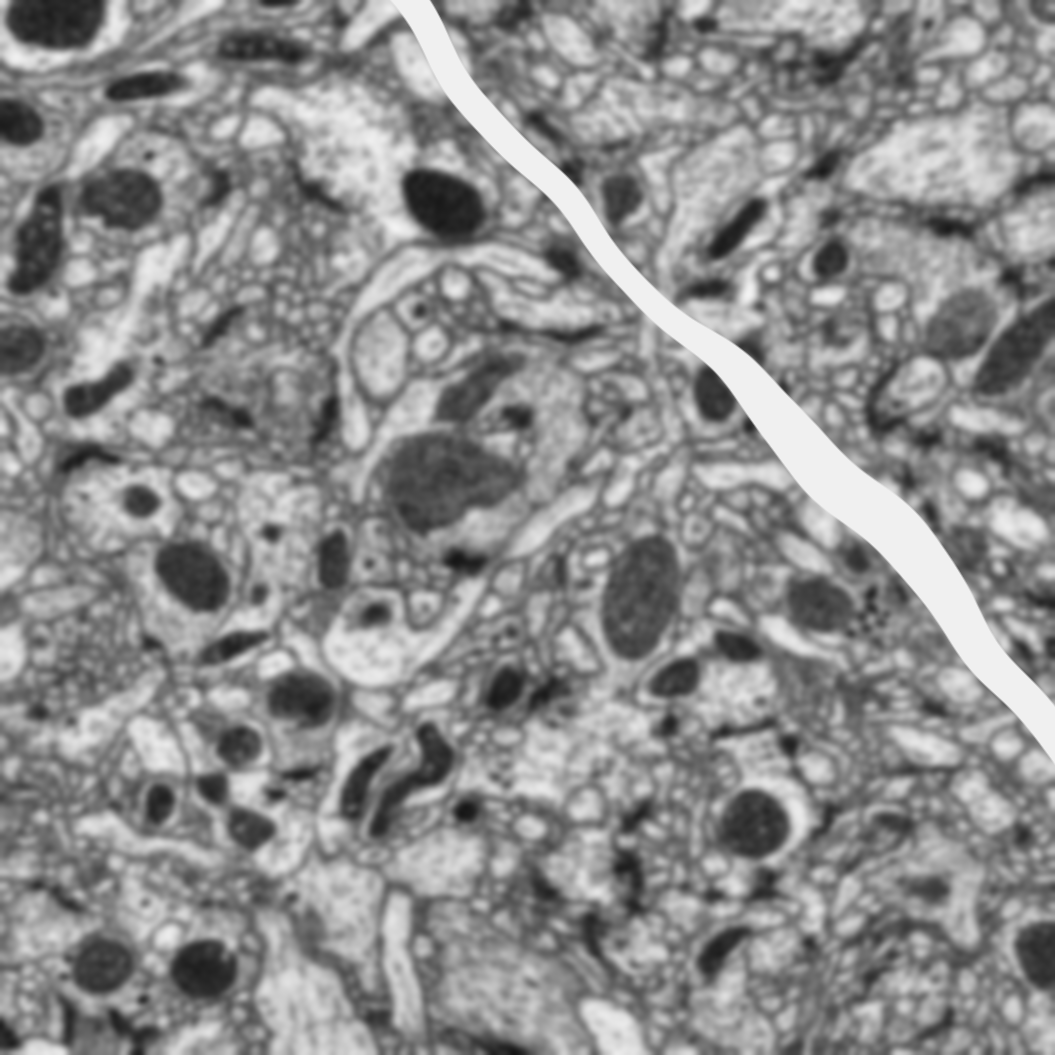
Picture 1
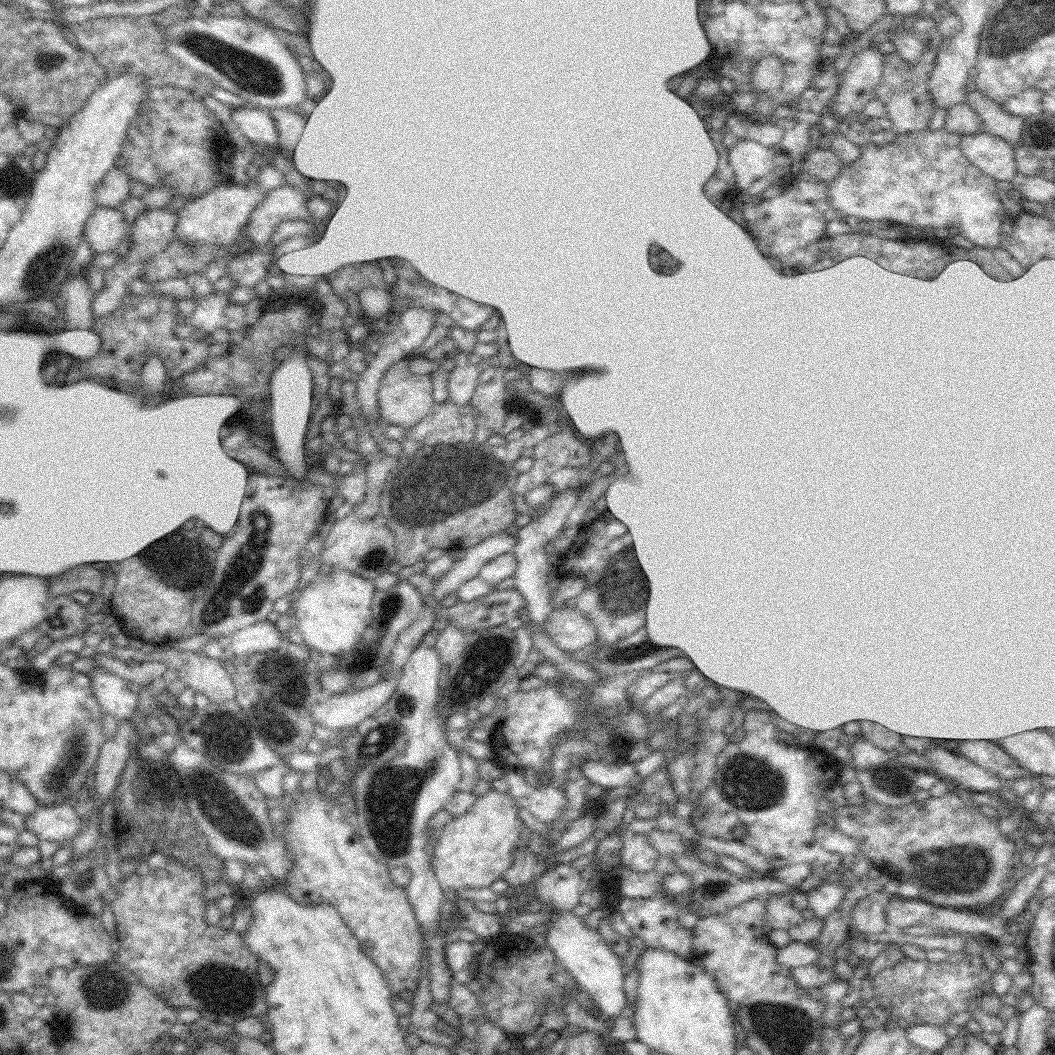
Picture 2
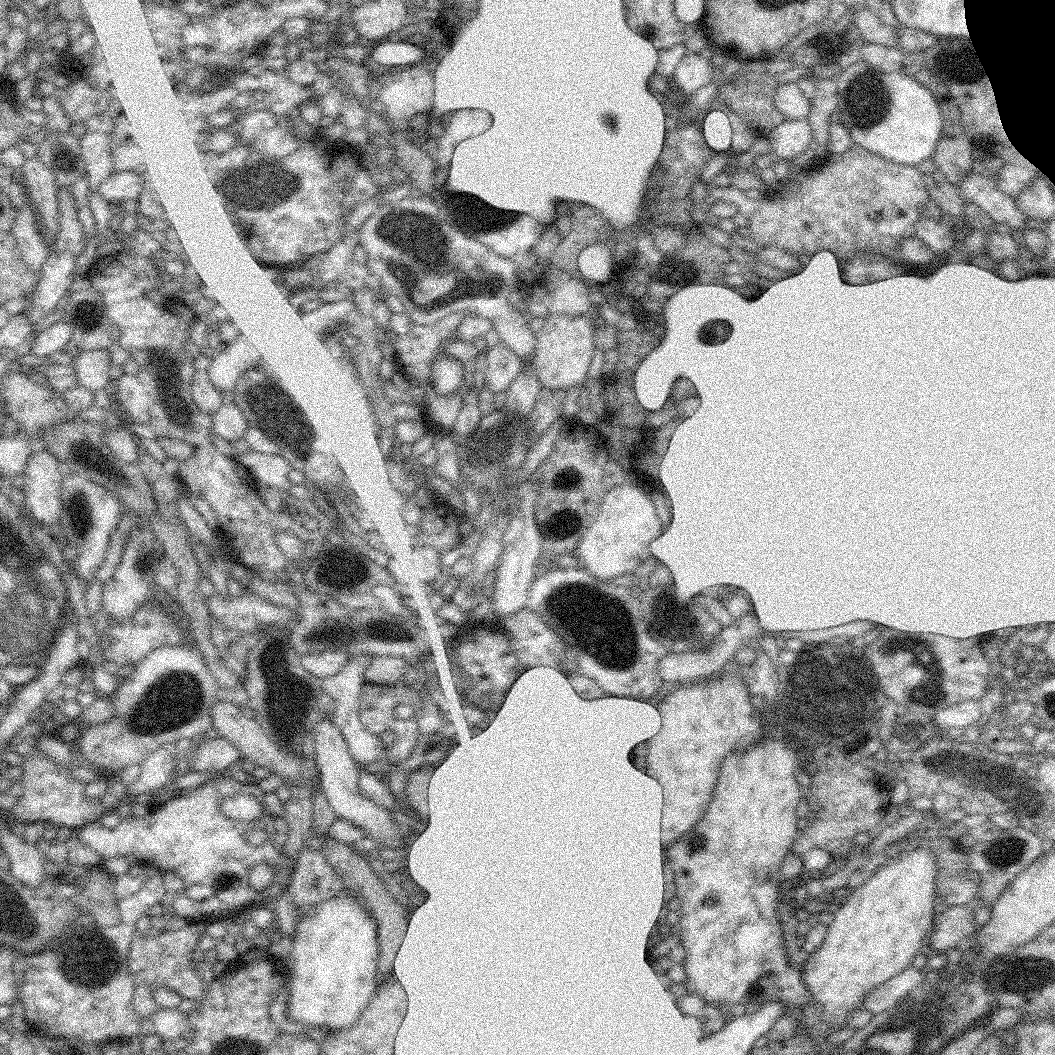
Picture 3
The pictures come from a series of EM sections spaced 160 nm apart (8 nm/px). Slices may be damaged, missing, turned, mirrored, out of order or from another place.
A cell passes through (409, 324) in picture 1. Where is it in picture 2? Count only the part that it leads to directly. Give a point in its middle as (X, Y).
(444, 357)

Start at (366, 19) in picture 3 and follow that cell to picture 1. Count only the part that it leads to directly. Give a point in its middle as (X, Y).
(569, 41)

